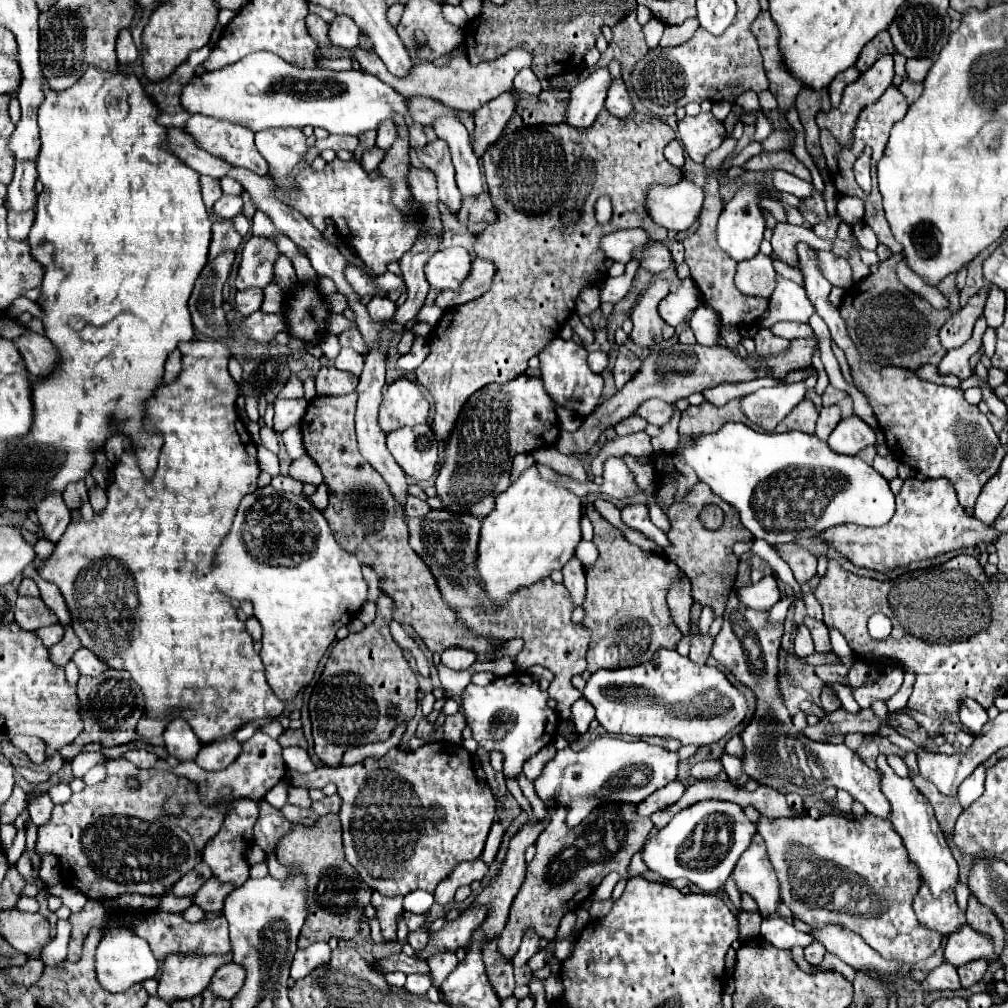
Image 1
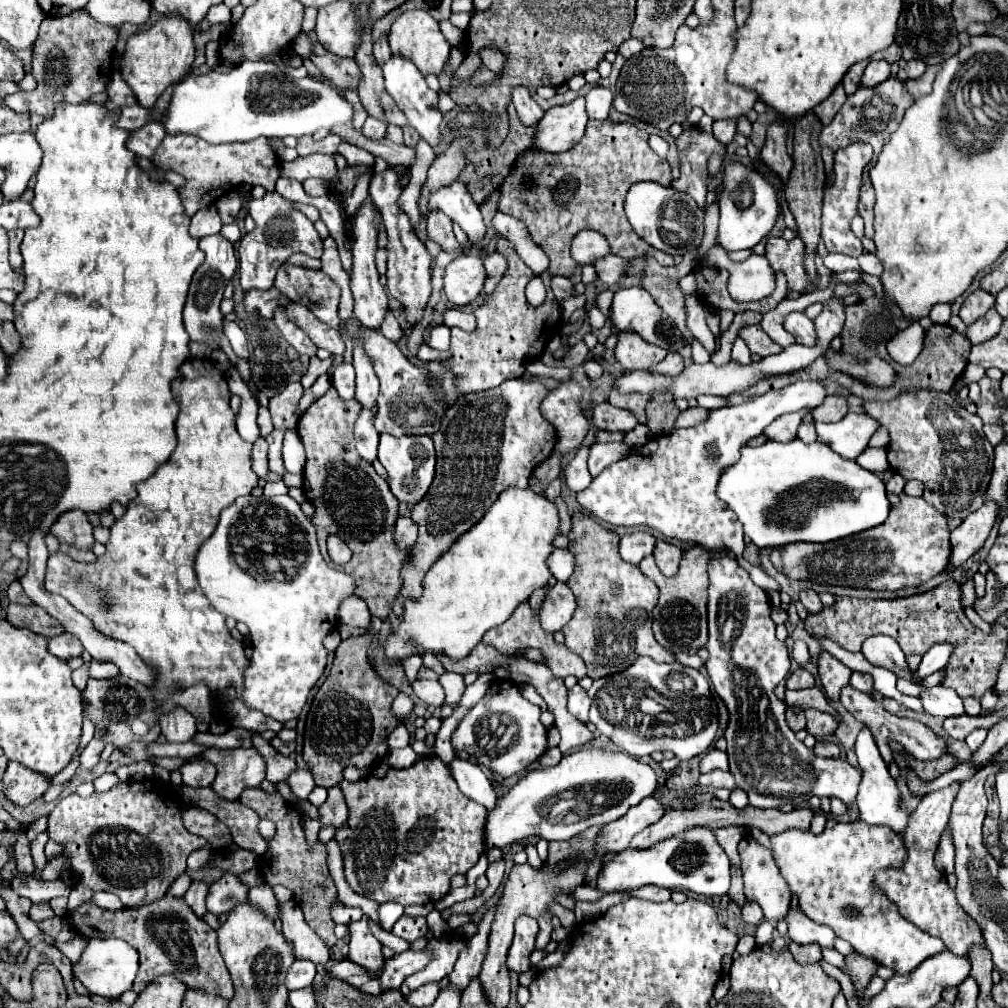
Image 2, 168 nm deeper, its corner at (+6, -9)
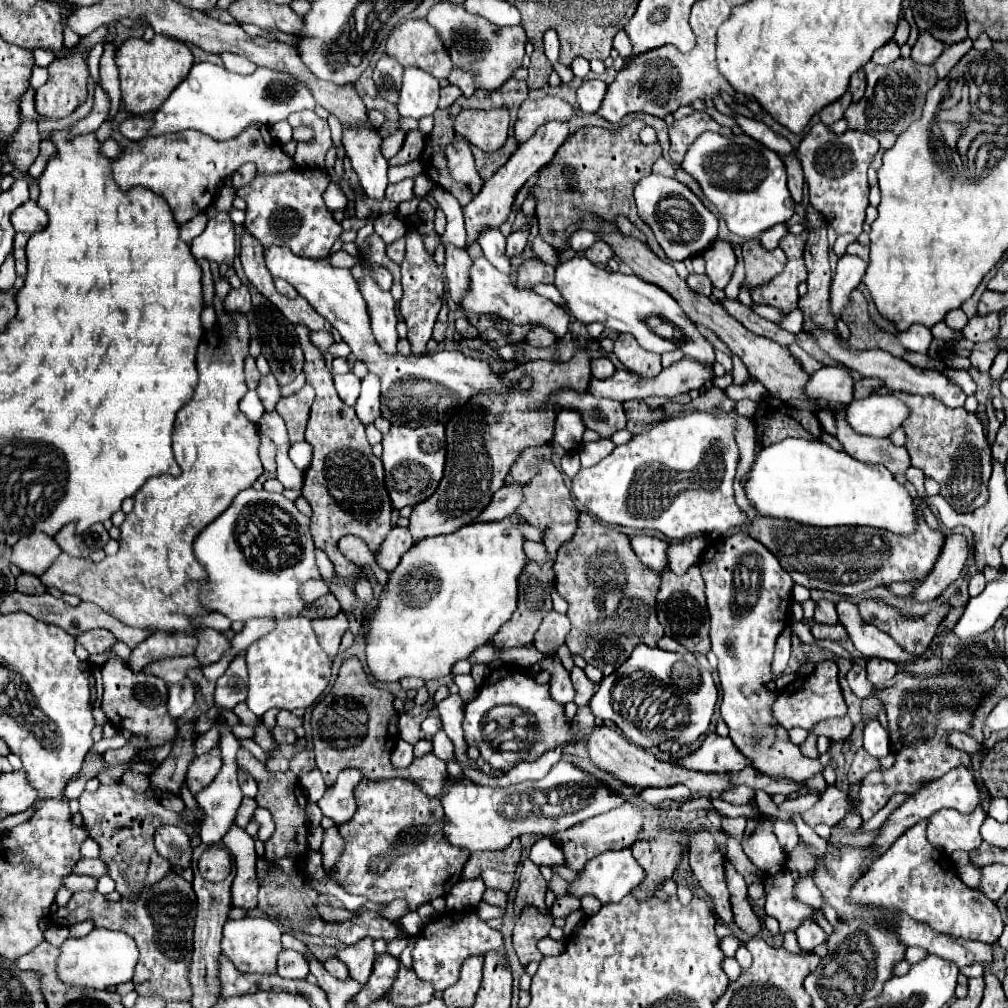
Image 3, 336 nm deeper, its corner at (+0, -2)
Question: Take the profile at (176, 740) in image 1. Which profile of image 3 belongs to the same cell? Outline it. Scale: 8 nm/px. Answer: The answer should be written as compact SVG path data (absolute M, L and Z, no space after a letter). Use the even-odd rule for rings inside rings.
M179 684L169 686L167 710L173 718L183 718L185 712L193 708L193 702L195 702L195 688L191 688L191 684L183 684L183 688L179 688Z

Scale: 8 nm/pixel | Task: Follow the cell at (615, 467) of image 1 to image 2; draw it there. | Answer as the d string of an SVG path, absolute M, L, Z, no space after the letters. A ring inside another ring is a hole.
M797 381L783 389L769 391L763 397L755 397L743 405L733 407L721 407L715 411L709 411L709 417L693 427L675 427L673 433L651 437L649 443L635 449L635 453L627 455L625 459L608 466L592 480L591 485L585 491L577 493L579 505L591 513L593 517L599 517L601 521L615 525L615 527L649 527L661 533L665 539L679 539L679 541L693 541L697 545L703 545L711 551L733 551L735 557L741 557L743 553L743 531L737 515L727 507L725 501L717 497L717 479L721 477L721 471L725 467L731 467L739 459L741 447L763 433L763 429L773 423L783 413L793 413L801 409L815 409L819 407L827 397L827 389L821 381Z

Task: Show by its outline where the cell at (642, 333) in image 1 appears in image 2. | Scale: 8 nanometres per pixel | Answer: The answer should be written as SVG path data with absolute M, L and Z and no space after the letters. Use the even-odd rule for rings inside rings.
M627 331L617 335L617 347L615 347L615 359L621 363L625 371L633 369L649 369L663 361L667 355L665 349L655 347L651 343L645 343L637 333Z

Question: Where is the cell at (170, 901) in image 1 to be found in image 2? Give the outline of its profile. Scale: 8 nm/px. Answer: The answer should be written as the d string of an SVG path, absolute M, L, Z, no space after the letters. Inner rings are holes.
M193 881L189 891L183 896L185 902L193 911L195 915L199 917L205 917L207 913L207 907L205 907L205 897L207 897L207 891L209 891L211 883L205 883L205 881Z

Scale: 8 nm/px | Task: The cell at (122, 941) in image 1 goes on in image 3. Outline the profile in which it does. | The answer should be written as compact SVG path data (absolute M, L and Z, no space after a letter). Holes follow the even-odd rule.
M93 928L83 938L69 938L59 950L61 950L57 966L59 978L67 984L79 984L97 990L131 982L139 958L137 944L135 940L131 940L131 936L119 930L105 930L105 928Z

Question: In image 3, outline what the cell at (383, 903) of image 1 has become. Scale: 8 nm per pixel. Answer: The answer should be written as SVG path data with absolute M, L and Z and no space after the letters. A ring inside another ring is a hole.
M363 938L353 946L345 946L337 952L337 956L351 968L351 978L365 984L373 972L375 964L375 948L373 938Z

